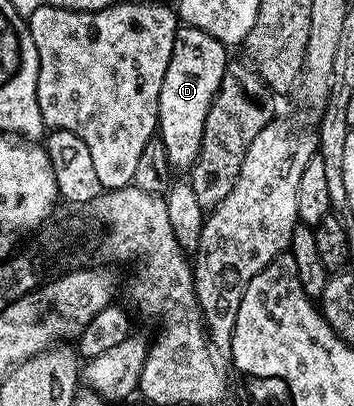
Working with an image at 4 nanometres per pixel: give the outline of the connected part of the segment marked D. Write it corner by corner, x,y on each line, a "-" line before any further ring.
180,25
173,40
173,56
169,56
169,68
165,68
165,80
161,80
161,96
159,97
158,137
163,139
167,159
172,171
190,171
197,160
201,148
201,132
205,132
205,116
209,116
209,108
213,104
213,96
217,96
217,88
225,76
225,68
229,61
228,47
223,46
209,32
201,32
201,28

